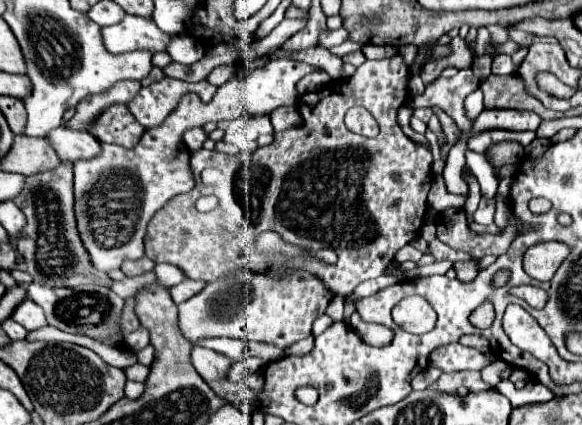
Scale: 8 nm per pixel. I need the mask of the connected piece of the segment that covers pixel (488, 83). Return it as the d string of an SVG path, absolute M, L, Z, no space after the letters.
M489 75L480 87L485 95L485 109L533 111L541 119L565 117L565 113L555 113L543 105L533 105L533 97L529 97L527 91L519 91L519 75Z

